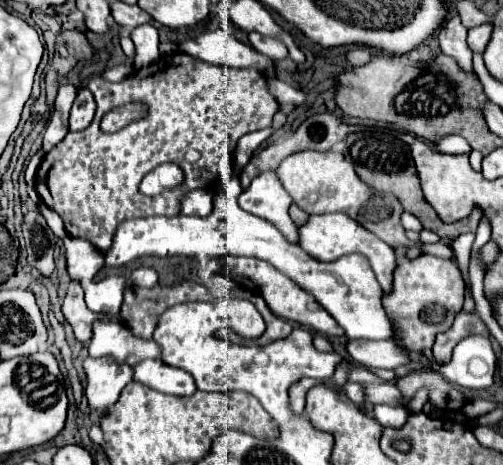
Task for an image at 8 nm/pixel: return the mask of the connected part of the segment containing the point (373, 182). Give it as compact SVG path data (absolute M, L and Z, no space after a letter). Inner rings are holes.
M369 129L369 131L361 131L361 133L349 135L345 139L343 155L355 165L357 175L367 185L371 185L371 189L377 189L377 191L383 191L383 193L393 193L399 199L403 211L415 215L421 221L423 229L429 229L429 231L437 233L441 239L457 239L463 233L475 233L477 231L479 217L481 217L479 209L473 211L469 217L465 217L465 219L461 219L457 223L451 223L451 225L443 223L437 217L437 227L435 227L435 211L427 201L423 203L423 193L421 193L421 185L419 185L415 163L413 163L413 157L411 157L411 149L409 149L407 143L403 143L399 137L395 137L391 133L391 129ZM407 173L409 173L409 195L407 195Z

